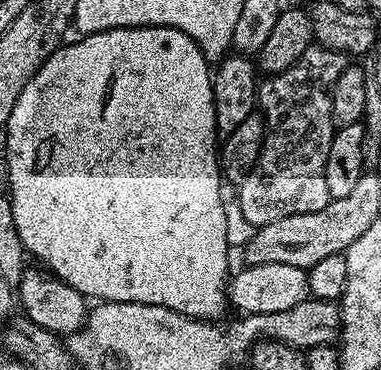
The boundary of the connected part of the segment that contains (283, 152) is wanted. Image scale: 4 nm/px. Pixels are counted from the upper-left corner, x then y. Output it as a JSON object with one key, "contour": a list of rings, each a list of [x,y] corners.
{"contour":[[[310,45],[287,69],[278,75],[268,76],[260,84],[257,101],[260,114],[265,120],[265,140],[259,153],[259,161],[251,169],[247,178],[239,184],[239,198],[243,217],[251,221],[256,229],[271,221],[279,221],[279,217],[291,217],[303,213],[315,213],[315,209],[323,209],[329,204],[327,189],[327,153],[331,153],[331,141],[335,124],[331,113],[331,97],[335,89],[335,81],[347,66],[347,57],[335,49],[327,49],[320,45]]]}

